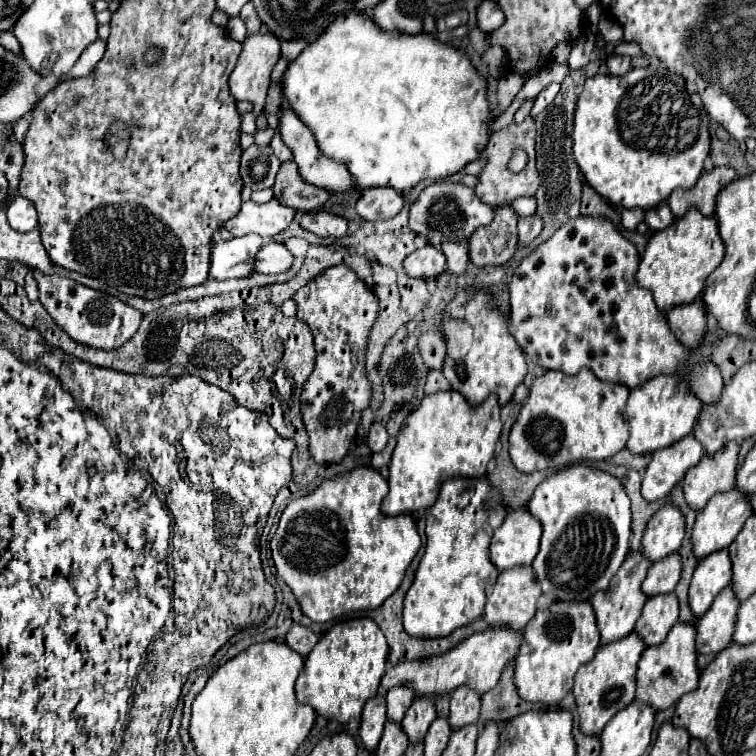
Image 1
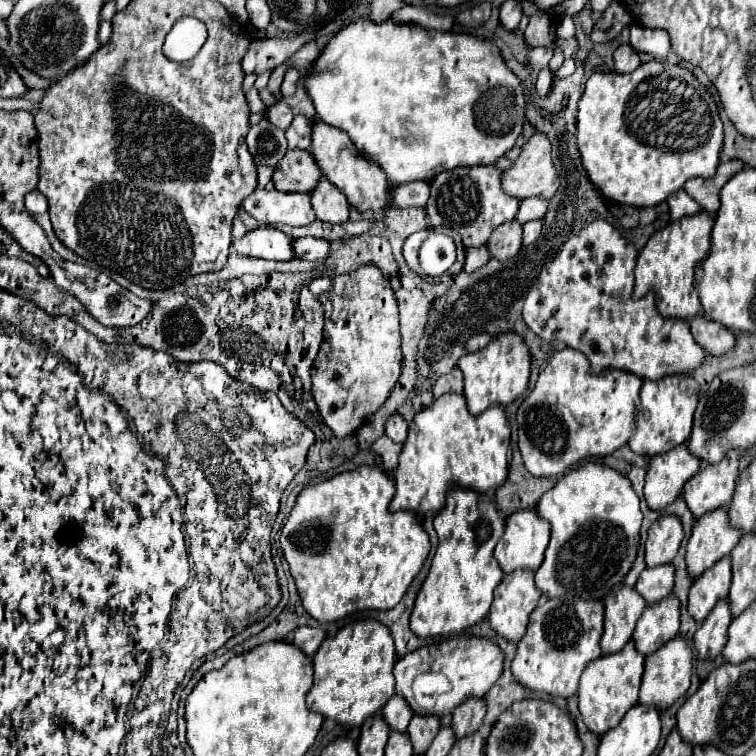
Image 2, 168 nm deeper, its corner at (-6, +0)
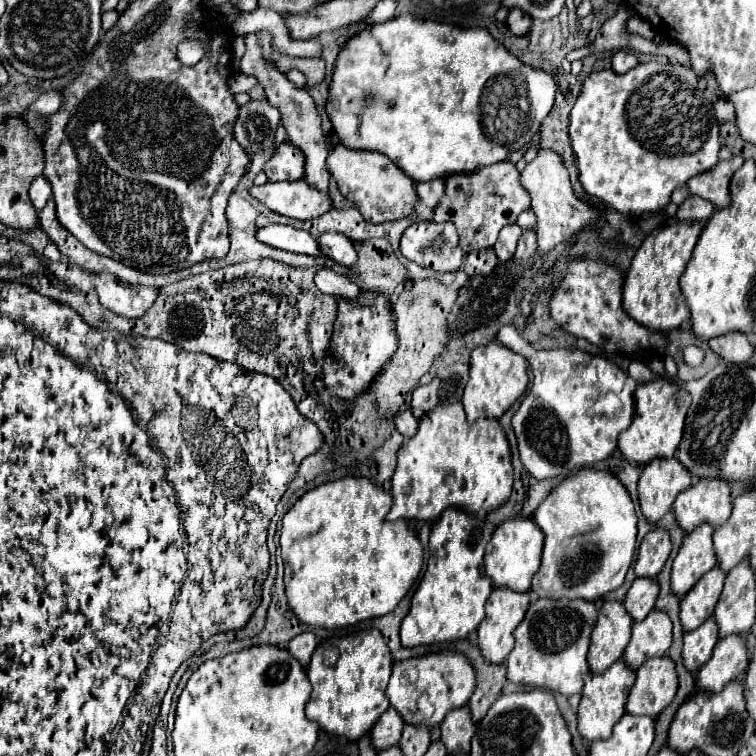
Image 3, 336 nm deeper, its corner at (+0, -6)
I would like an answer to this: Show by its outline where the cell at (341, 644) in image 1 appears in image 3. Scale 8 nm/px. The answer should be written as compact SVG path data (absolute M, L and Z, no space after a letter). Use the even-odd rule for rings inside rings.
M366 629L338 641L338 649L326 647L328 643L318 645L310 661L310 671L306 669L312 683L306 717L328 733L346 735L348 739L358 741L390 705L384 691L392 673L392 655L378 629Z

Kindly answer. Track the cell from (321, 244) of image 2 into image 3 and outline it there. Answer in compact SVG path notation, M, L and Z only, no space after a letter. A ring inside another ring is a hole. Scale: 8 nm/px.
M322 233L318 237L318 247L322 251L324 257L350 267L356 261L356 249L352 245L352 241L340 233Z

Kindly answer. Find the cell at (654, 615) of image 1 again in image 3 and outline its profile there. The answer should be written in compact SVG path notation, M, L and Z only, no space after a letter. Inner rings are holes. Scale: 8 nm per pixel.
M654 609L644 621L634 623L632 639L624 651L624 661L638 669L650 657L666 655L672 643L672 621L668 613Z

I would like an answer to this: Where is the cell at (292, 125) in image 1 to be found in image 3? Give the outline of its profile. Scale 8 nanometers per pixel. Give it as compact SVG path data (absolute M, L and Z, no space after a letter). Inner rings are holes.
M336 143L328 153L326 167L332 179L336 181L340 193L352 205L356 205L356 209L368 223L378 225L414 215L414 203L416 203L414 181L406 179L406 175L390 159L384 159L384 155L370 151L354 151Z

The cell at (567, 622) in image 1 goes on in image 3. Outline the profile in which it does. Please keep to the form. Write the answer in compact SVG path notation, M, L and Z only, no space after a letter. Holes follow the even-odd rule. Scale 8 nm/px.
M538 599L530 605L524 621L516 627L516 645L506 657L508 681L562 693L566 697L582 691L582 677L590 671L586 655L596 623L596 605L580 599Z

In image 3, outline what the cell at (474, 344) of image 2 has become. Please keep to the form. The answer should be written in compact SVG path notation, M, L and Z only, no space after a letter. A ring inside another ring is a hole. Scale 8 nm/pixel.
M512 325L498 331L496 343L522 355L534 373L532 389L512 417L520 461L536 479L566 477L588 463L604 461L616 449L618 435L634 417L636 381L616 363L578 349L532 349Z

